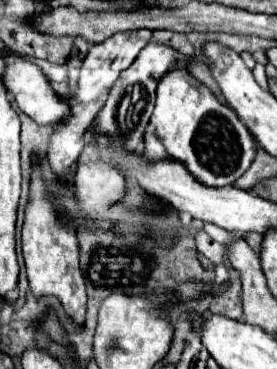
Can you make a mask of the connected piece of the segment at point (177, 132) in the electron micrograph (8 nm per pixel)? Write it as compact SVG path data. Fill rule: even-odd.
M174 68L158 82L154 114L144 134L144 154L148 160L170 158L182 162L202 184L228 186L254 162L256 138L206 84L198 82L186 68Z

